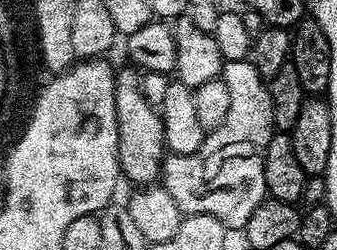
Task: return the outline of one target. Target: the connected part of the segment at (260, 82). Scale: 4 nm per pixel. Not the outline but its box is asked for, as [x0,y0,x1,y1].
[162,60,276,231]

